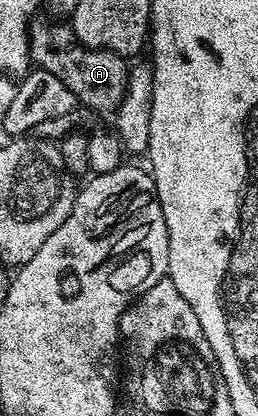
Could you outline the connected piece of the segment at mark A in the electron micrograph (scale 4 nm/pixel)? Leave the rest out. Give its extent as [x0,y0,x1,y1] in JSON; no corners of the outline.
[28,17,130,116]

